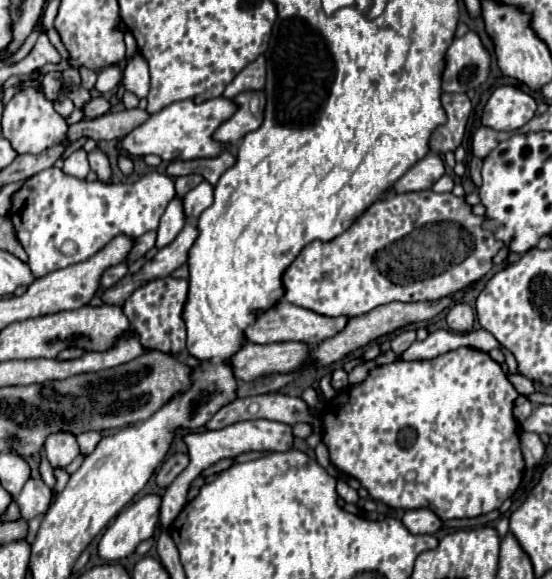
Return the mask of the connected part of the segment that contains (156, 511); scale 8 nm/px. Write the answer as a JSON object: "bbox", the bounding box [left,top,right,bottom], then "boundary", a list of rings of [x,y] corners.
{"bbox":[98,495,160,559],"boundary":[[[146,495],[120,511],[98,543],[100,559],[124,559],[132,555],[142,541],[150,539],[160,517],[160,501],[158,495]]]}

